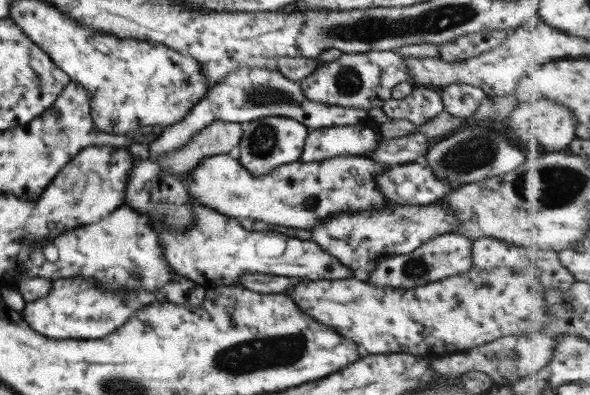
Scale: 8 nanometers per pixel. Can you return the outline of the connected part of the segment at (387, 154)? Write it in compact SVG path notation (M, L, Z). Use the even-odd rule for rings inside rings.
M414 132L404 137L382 138L367 158L376 163L380 161L386 166L394 166L394 163L408 164L421 160L429 147L427 137Z

